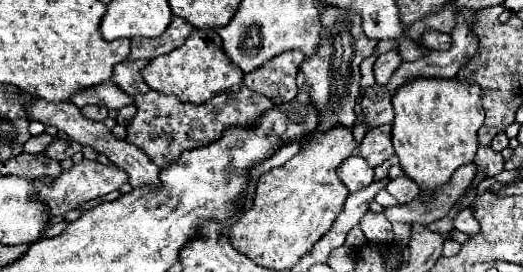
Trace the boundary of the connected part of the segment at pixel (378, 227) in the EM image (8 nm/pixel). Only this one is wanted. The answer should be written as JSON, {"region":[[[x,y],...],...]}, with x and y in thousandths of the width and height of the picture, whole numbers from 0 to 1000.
{"region":[[[702,776],[690,805],[690,842],[702,871],[702,886],[732,886],[732,893],[744,893],[751,886],[751,849],[748,849],[748,820],[736,805],[732,783],[713,783],[713,776]]]}

